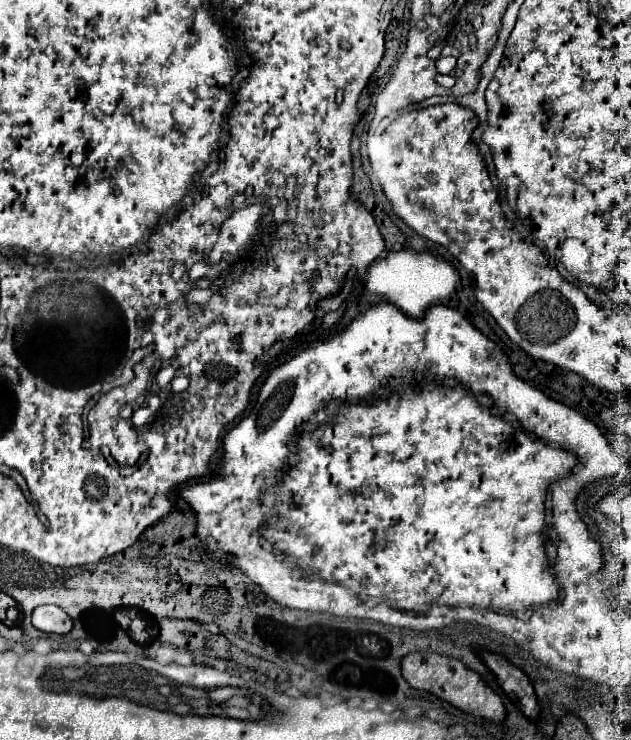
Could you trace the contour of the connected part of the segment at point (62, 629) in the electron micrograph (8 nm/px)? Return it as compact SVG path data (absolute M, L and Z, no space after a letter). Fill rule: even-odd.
M42 605L42 607L34 609L32 625L46 633L64 635L72 629L72 619L64 609L56 607L56 605Z

